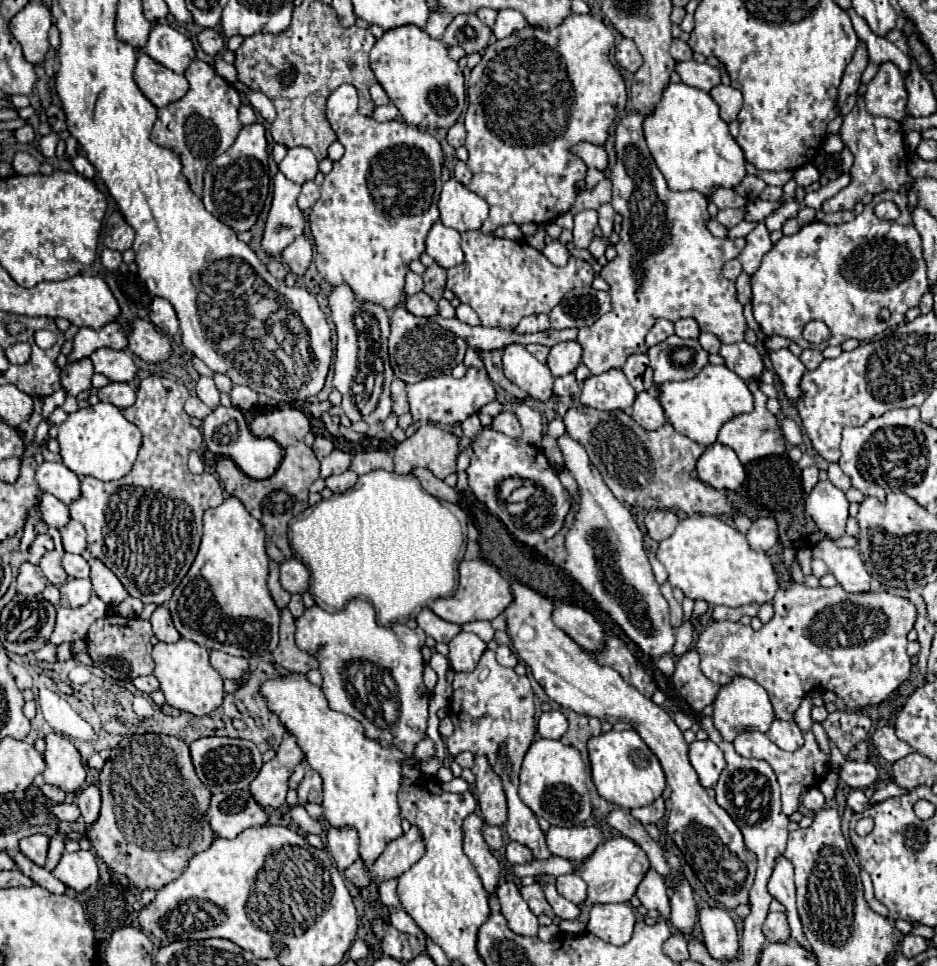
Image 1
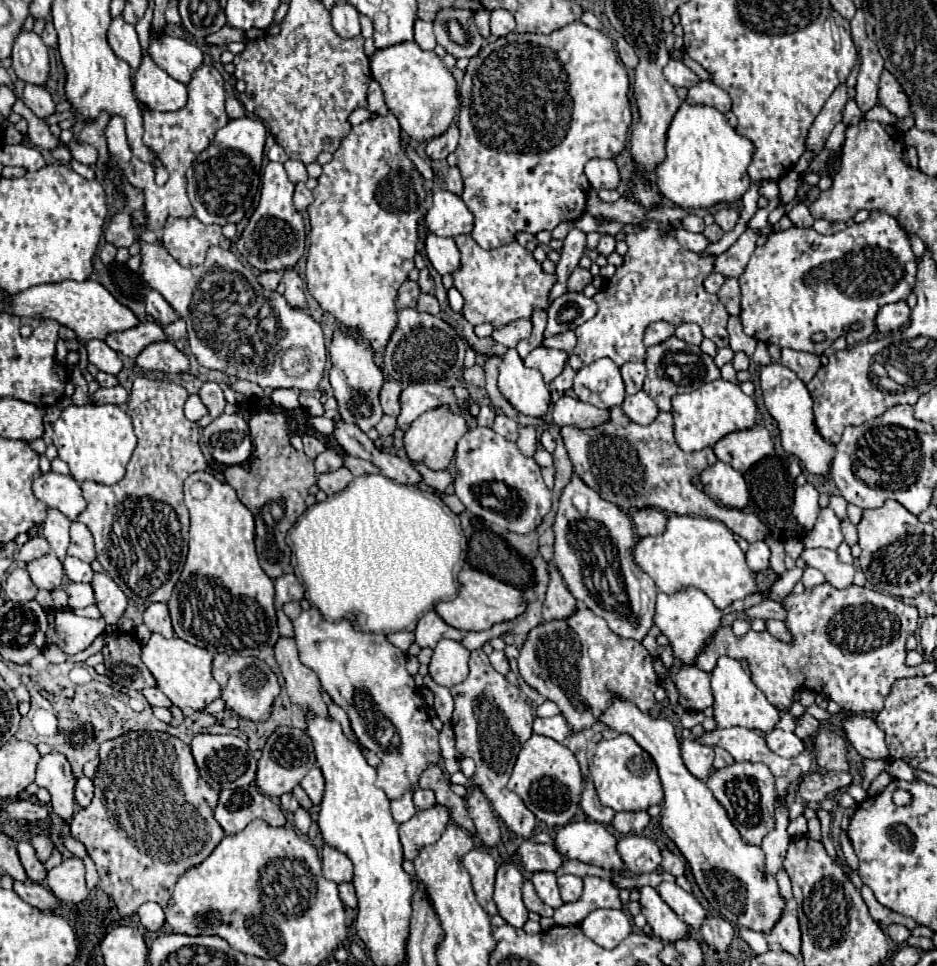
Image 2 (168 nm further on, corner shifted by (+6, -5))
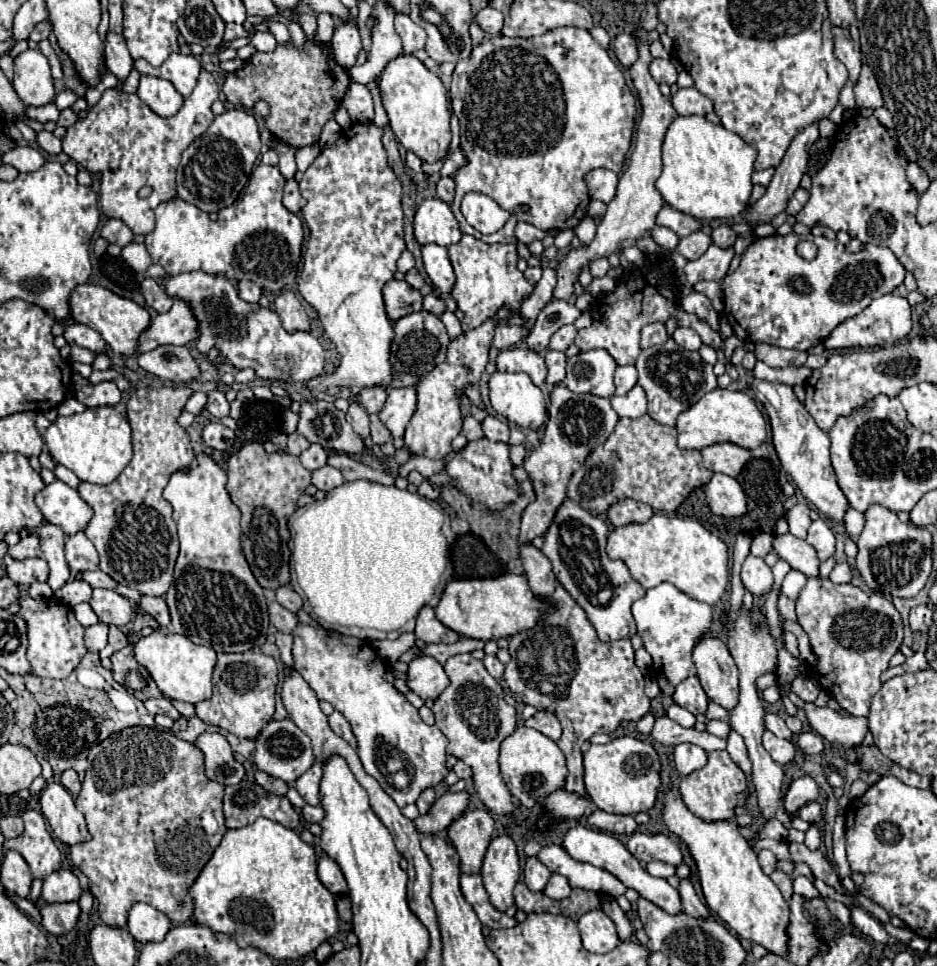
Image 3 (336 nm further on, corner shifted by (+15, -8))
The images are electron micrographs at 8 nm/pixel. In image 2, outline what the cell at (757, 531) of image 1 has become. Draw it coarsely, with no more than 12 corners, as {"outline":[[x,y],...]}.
{"outline":[[766,542],[750,544],[746,560],[752,572],[770,568]]}

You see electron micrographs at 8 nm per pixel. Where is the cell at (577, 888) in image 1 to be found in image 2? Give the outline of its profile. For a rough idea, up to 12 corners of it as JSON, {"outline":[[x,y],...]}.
{"outline":[[574,874],[558,878],[564,902],[582,896],[582,878]]}

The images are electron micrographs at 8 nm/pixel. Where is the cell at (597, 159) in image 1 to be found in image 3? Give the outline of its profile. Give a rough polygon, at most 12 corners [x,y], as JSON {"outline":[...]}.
{"outline":[[593,169],[585,175],[591,199],[615,197],[617,173]]}

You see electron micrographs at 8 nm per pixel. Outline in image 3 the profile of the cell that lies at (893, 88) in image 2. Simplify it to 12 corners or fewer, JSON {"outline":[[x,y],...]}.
{"outline":[[863,65],[855,91],[857,107],[885,105],[879,83]]}

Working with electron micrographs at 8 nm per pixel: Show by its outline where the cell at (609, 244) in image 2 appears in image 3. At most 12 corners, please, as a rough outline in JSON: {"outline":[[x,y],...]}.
{"outline":[[597,257],[589,265],[593,277],[605,277],[607,257]]}

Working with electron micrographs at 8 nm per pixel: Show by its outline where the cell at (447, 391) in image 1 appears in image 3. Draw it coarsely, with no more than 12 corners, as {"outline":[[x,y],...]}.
{"outline":[[413,387],[389,389],[379,419],[393,437],[403,431],[415,413]]}

